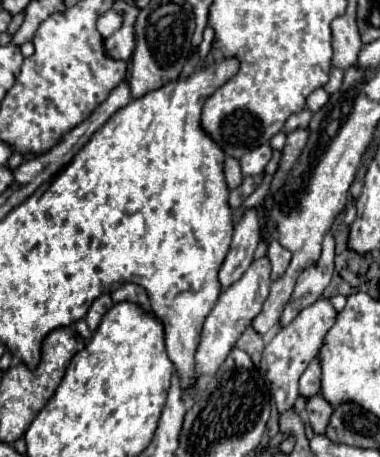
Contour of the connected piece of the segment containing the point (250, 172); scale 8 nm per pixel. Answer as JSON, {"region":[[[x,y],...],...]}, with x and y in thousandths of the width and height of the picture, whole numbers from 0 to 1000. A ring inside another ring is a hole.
{"region":[[[689,315],[658,333],[647,333],[637,346],[632,346],[632,368],[637,368],[637,381],[642,385],[668,385],[668,381],[684,381],[695,376],[705,350],[716,346],[716,324],[705,315]]]}

